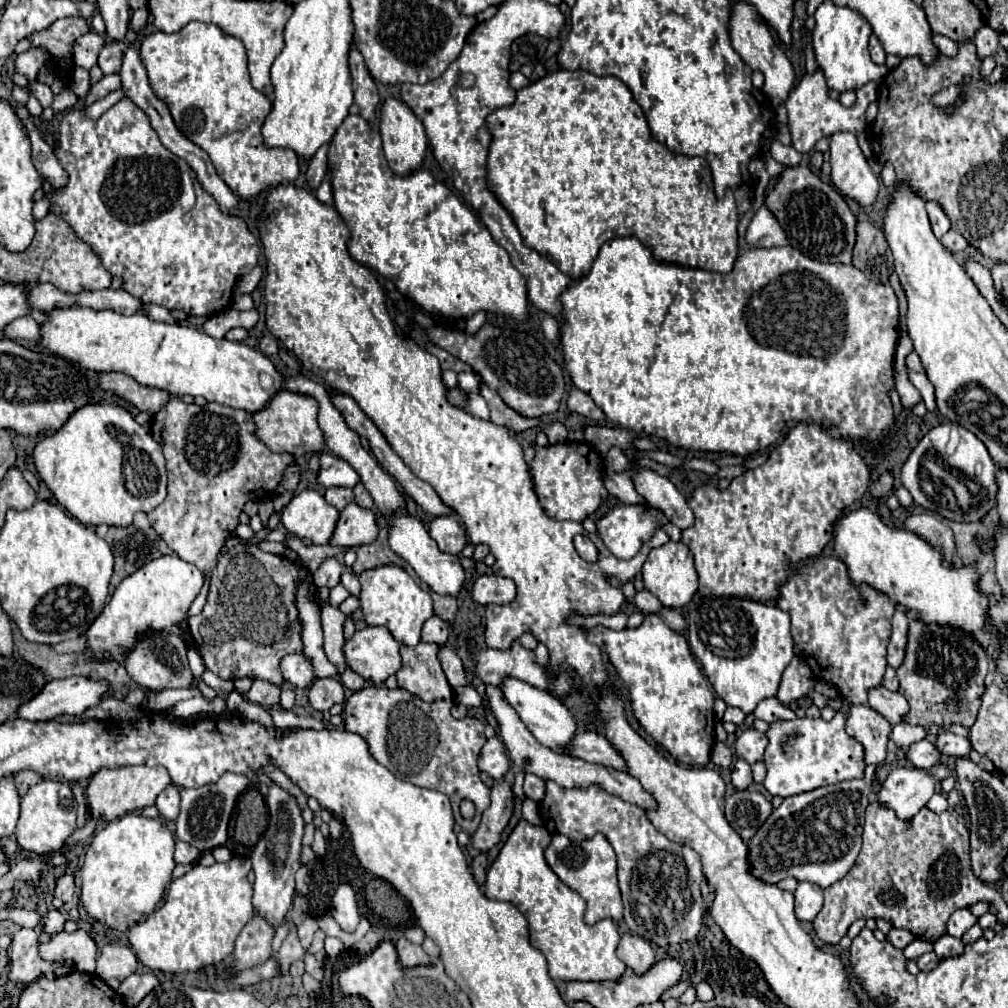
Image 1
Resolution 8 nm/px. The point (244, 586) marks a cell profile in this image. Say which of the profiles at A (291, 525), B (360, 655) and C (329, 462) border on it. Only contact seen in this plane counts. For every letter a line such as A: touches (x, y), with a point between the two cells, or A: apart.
A: apart
B: apart
C: apart

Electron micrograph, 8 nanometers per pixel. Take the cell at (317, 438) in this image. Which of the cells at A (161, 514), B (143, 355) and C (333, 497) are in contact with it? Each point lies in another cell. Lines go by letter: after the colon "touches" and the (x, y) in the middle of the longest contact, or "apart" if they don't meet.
A: touches (265, 443)
B: touches (267, 404)
C: apart

